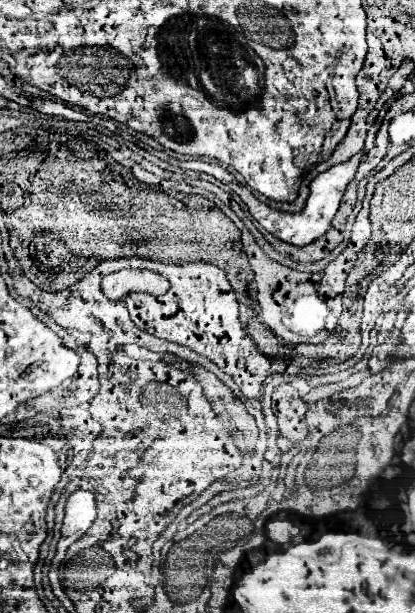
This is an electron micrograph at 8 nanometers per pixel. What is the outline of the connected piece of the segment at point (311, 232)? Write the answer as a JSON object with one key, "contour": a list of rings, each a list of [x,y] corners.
{"contour":[[[370,134],[370,136],[366,138],[366,146],[364,146],[364,150],[362,150],[360,154],[352,156],[350,160],[346,160],[346,162],[342,162],[342,164],[330,166],[326,172],[318,174],[318,176],[310,182],[310,196],[308,196],[308,202],[306,202],[304,210],[298,212],[298,214],[294,214],[294,216],[284,214],[284,212],[278,212],[278,210],[266,206],[264,202],[258,202],[256,196],[250,192],[248,186],[238,184],[238,196],[240,196],[242,202],[248,206],[252,218],[258,220],[264,230],[268,230],[268,232],[274,234],[278,240],[288,242],[288,244],[292,244],[292,246],[306,246],[306,244],[314,242],[316,238],[320,238],[320,236],[330,228],[330,222],[332,222],[332,218],[334,218],[334,214],[336,214],[336,210],[338,210],[338,204],[340,204],[340,200],[342,200],[342,194],[344,194],[346,186],[350,184],[350,180],[354,178],[354,174],[356,174],[356,170],[358,170],[358,164],[360,164],[362,154],[368,152],[372,146],[374,146],[374,136]]]}

